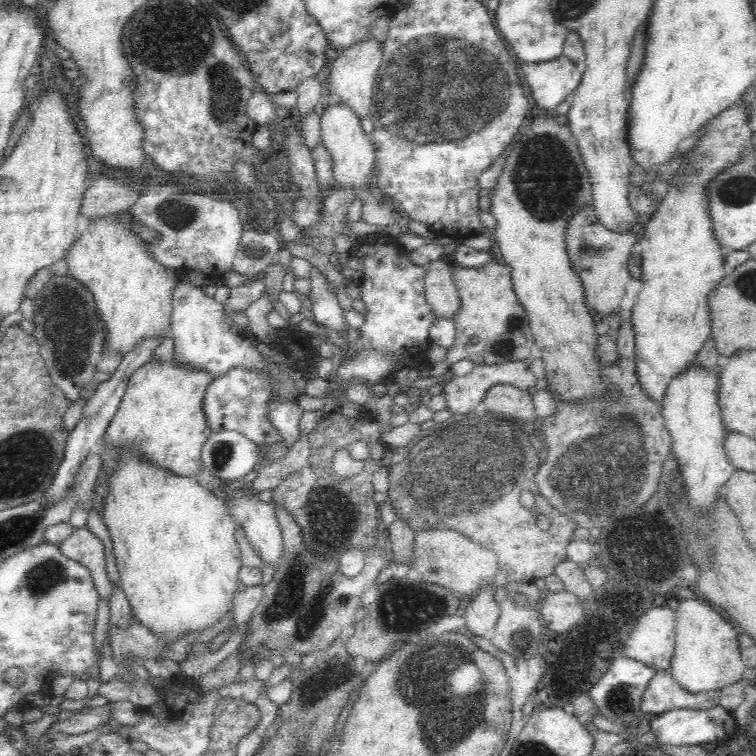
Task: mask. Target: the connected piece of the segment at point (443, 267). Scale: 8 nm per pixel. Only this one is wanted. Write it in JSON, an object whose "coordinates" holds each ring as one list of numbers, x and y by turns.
{"coordinates":[[441,258,426,266,424,299,434,318,453,320,460,308,461,298,451,277,451,267]]}

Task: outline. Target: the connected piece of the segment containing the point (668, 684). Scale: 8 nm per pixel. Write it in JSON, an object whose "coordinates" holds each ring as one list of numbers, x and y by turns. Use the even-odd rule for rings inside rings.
{"coordinates":[[667,670,656,671,644,691,641,712,643,716,657,716,675,708,708,710,720,705,720,689,688,692,684,690]]}

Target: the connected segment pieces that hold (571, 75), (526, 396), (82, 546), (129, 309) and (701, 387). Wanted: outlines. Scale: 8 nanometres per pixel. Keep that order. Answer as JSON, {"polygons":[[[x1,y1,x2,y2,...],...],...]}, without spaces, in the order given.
{"polygons":[[[563,54,544,62,524,62,519,67,540,109,553,110,580,84,583,68]],[[501,383,488,389,483,403,486,405,487,413,512,418,529,426,536,420,532,397,528,389]],[[87,526,80,527,61,542,60,550,68,558,78,561,90,571,98,594,108,601,112,583,106,573,106,554,102,540]],[[131,208,114,212,114,214,86,218,82,220,74,242,70,244,70,248,65,253,65,260,68,264,67,272,94,293,99,313,102,316,101,319,105,322,108,332,107,352,121,350,124,355,130,352,130,348,136,346,144,336,167,335,171,326,172,292,182,276,180,270,168,268,155,259,149,250,149,243,135,232,138,224,139,222,131,213]],[[690,362,684,373,677,375,668,385,661,406,661,416,671,437,671,453,675,456,681,476,685,482,684,489,692,505,706,509,713,504,712,498,718,490,722,490,724,482,735,471,728,460,724,449,724,440,727,434,724,422,718,407,718,390,720,390,721,369,706,369,700,364]]]}

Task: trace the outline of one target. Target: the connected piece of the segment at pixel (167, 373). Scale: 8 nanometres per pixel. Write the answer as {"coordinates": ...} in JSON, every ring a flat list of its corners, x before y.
{"coordinates":[[174,357,166,360,166,362,156,362,156,360,148,358,141,368,133,372,118,411,108,425,106,435,100,444,101,455,99,459,103,467,101,467,97,476,94,511,100,514,100,510,103,508,104,485,102,484,104,484,104,468,114,466,112,460,114,460,117,452,113,451,117,445,136,445,145,456,151,458,152,462,161,464,164,468,180,476,196,476,202,470,201,449,212,434,212,428,210,428,206,413,204,413,204,396,206,396,208,386,214,380,212,373,204,371,204,369,196,369,196,367,192,367,192,364,187,364,187,362,178,362]]}

